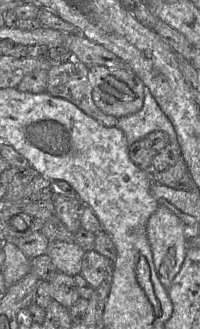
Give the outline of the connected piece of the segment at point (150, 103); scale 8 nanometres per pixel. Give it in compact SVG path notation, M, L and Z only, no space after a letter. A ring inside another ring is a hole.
M147 88L142 108L135 114L119 118L115 126L123 131L129 145L154 131L165 132L169 136L169 144L177 144L177 134L171 121Z

